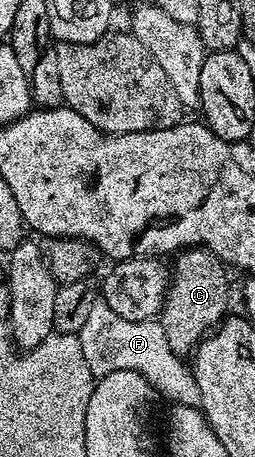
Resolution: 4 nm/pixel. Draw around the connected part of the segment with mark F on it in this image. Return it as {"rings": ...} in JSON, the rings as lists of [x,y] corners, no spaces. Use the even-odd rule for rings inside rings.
{"rings":[[[96,301],[78,336],[85,365],[89,365],[92,376],[102,377],[118,371],[141,373],[141,377],[148,379],[160,396],[168,399],[168,404],[199,407],[201,389],[197,389],[195,372],[188,364],[187,367],[183,364],[186,362],[173,353],[173,349],[169,349],[162,322],[155,319],[125,321],[125,317],[117,317],[107,303]]]}

